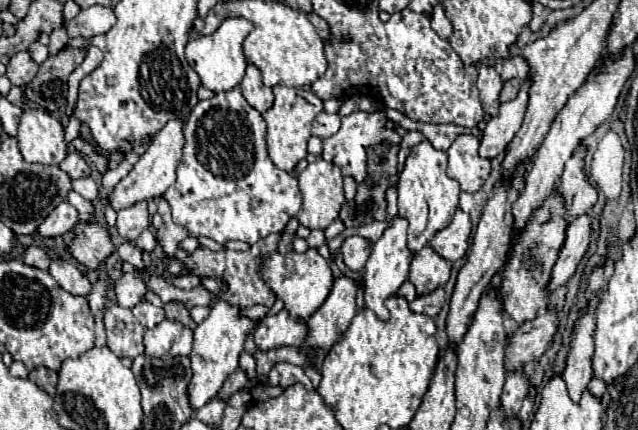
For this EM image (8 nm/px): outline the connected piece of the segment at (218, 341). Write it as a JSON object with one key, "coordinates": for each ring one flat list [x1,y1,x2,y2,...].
{"coordinates":[[217,297,215,305,211,307,209,317,197,325,195,329,195,343,191,353,191,367,193,367,193,379,189,383,189,399,195,409,203,407,207,401,211,401,217,391,221,389,223,381,239,367,239,357,243,353,243,343,247,335,255,331,257,323,241,313,239,307,229,305,221,297]]}

